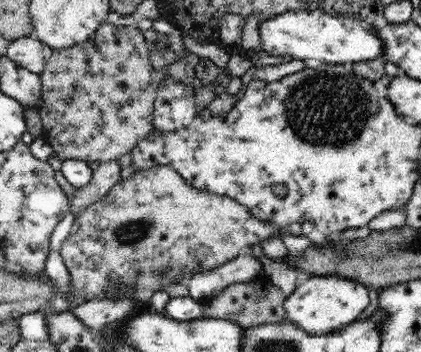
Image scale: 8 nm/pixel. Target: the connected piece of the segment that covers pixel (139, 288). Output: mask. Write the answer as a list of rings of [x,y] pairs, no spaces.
[[[158,165],[137,169],[128,180],[115,184],[103,198],[88,204],[75,217],[71,233],[60,250],[71,284],[69,307],[75,308],[93,299],[113,299],[119,291],[125,291],[138,304],[147,303],[154,292],[171,283],[186,283],[203,270],[217,268],[253,244],[289,236],[289,231],[273,221],[254,216],[245,205],[230,197],[187,185],[173,168]]]

